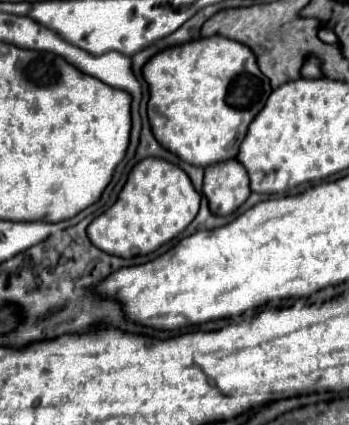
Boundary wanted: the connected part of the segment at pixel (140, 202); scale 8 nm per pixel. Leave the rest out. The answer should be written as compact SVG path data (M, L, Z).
M146 158L138 162L130 172L128 182L118 196L118 202L108 212L98 216L86 228L86 232L90 242L102 252L120 258L146 256L168 240L176 238L196 218L198 208L200 194L194 190L190 178L182 168L166 160Z

